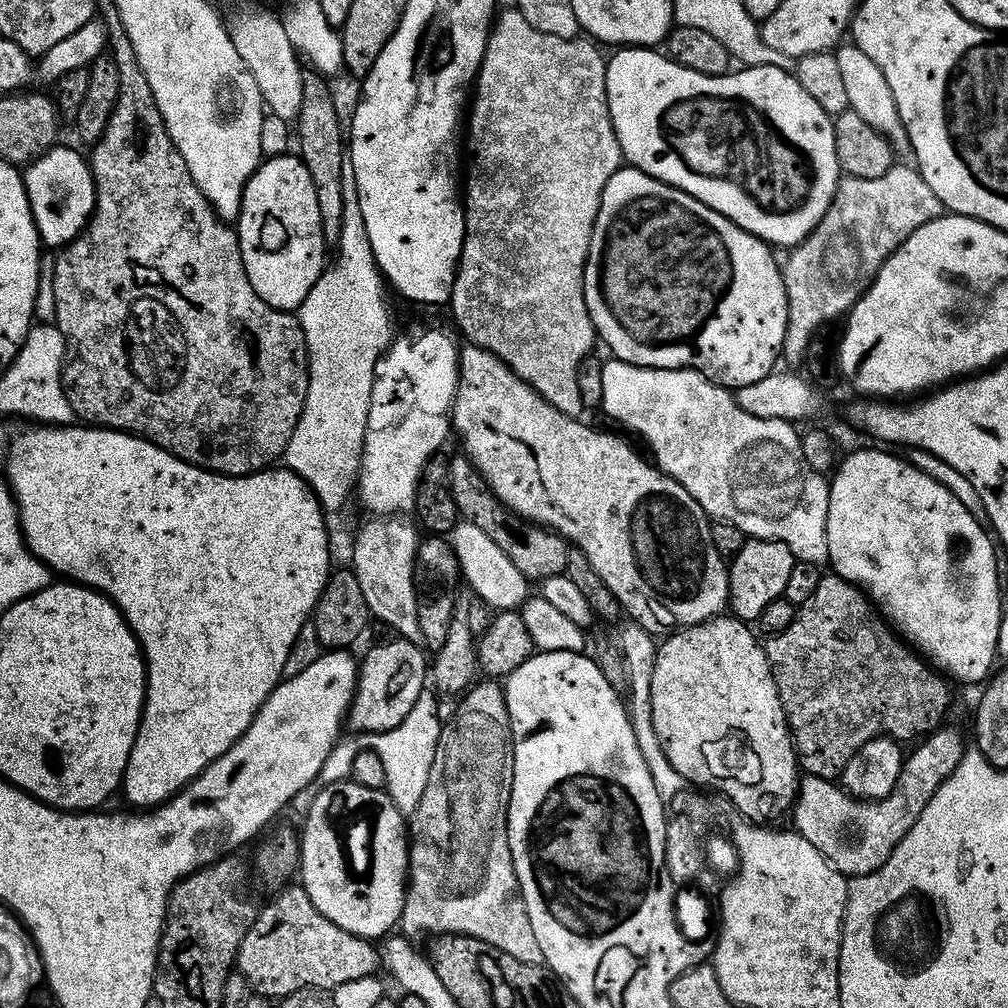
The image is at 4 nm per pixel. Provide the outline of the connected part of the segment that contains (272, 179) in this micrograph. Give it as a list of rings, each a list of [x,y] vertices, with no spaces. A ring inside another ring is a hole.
[[[299,155],[269,156],[257,166],[244,187],[240,215],[234,221],[234,231],[240,240],[240,253],[246,266],[246,278],[250,278],[250,286],[254,286],[258,298],[283,312],[299,309],[306,294],[310,294],[314,282],[318,282],[321,272],[326,267],[326,245],[318,210],[318,194],[314,194],[310,170],[306,170]]]

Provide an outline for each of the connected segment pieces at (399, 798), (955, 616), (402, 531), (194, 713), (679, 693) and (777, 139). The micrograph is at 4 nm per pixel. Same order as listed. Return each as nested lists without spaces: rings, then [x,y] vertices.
[[[425,689],[418,696],[418,700],[411,707],[409,714],[406,714],[406,718],[399,723],[398,727],[384,732],[359,731],[356,735],[350,734],[352,736],[347,739],[346,736],[341,737],[333,745],[330,754],[327,755],[318,776],[292,799],[291,811],[294,810],[298,813],[298,816],[307,815],[310,806],[313,805],[314,798],[324,789],[324,786],[347,779],[352,773],[357,754],[372,751],[378,754],[378,758],[382,761],[382,766],[385,767],[385,791],[394,804],[398,806],[399,812],[406,818],[411,817],[414,810],[417,809],[418,802],[421,801],[423,790],[426,788],[430,766],[433,765],[434,750],[437,749],[437,740],[440,737],[442,716],[438,714],[436,699],[438,699],[437,695],[433,691]]]
[[[880,446],[872,447],[876,448],[860,448],[857,452],[850,453],[845,460],[843,457],[835,465],[830,476],[826,538],[828,539],[828,558],[831,571],[867,593],[885,621],[901,637],[911,641],[918,649],[919,655],[931,667],[939,670],[945,677],[951,678],[953,681],[956,679],[961,680],[964,684],[978,683],[977,685],[979,685],[989,679],[990,673],[993,671],[992,660],[997,659],[996,643],[998,642],[998,626],[1000,625],[1002,611],[1002,605],[1000,605],[1000,576],[996,573],[997,545],[994,543],[993,537],[986,531],[985,525],[976,520],[974,514],[970,514],[970,510],[966,510],[966,506],[962,506],[962,502],[958,502],[958,498],[954,498],[954,494],[950,494],[950,490],[946,490],[946,486],[942,486],[942,482],[938,482],[934,478],[930,478],[930,474],[918,470],[911,459],[903,460],[902,457],[895,456],[892,453],[895,451],[885,450]]]
[[[402,516],[369,517],[354,538],[350,564],[365,595],[369,615],[390,625],[401,639],[423,647],[427,640],[417,618],[415,585],[416,550],[420,536],[417,527],[406,520]]]
[[[80,422],[71,424],[29,423],[28,428],[16,432],[8,444],[8,477],[6,483],[12,490],[16,511],[20,514],[20,533],[28,549],[53,573],[69,581],[84,584],[113,600],[132,627],[140,650],[144,653],[144,713],[140,716],[138,734],[130,750],[122,781],[122,796],[136,810],[151,810],[158,804],[182,791],[212,760],[218,759],[236,739],[250,726],[256,711],[276,689],[285,675],[288,655],[296,644],[296,635],[309,623],[312,610],[328,581],[328,528],[324,525],[326,513],[316,500],[308,483],[287,466],[269,466],[247,476],[221,476],[207,472],[179,460],[165,448],[151,444],[139,434],[122,432],[103,426],[85,426]]]
[[[731,614],[714,616],[665,635],[659,641],[654,658],[650,703],[654,733],[670,766],[689,785],[705,784],[708,790],[717,788],[721,793],[716,792],[724,800],[728,799],[739,815],[753,822],[768,822],[771,816],[780,816],[784,811],[785,815],[795,805],[802,772],[778,686],[772,677],[772,663],[764,652],[764,644],[756,641],[755,635],[745,621]]]
[[[620,46],[613,52],[616,53],[613,56],[609,55],[606,60],[606,98],[614,134],[620,143],[620,155],[631,167],[698,198],[698,202],[730,218],[730,222],[754,234],[769,246],[781,244],[784,250],[788,250],[802,243],[812,233],[814,226],[818,226],[818,222],[826,214],[836,188],[841,182],[842,173],[838,166],[838,154],[834,150],[833,117],[828,116],[826,110],[822,110],[822,106],[818,106],[818,102],[814,102],[814,98],[806,94],[806,90],[802,90],[802,86],[791,71],[783,72],[772,64],[756,64],[753,68],[742,69],[741,72],[732,70],[723,76],[707,76],[674,63],[663,51],[652,46]]]

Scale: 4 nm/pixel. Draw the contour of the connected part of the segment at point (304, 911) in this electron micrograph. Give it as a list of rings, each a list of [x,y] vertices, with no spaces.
[[[302,886],[285,887],[265,908],[261,907],[256,920],[246,930],[246,938],[238,946],[235,971],[240,972],[250,982],[253,993],[260,996],[283,998],[303,988],[333,989],[342,982],[354,982],[354,978],[373,975],[382,960],[371,939],[355,936],[342,926],[334,926],[310,902]]]

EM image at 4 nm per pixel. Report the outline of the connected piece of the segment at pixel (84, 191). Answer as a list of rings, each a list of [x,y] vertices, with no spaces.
[[[53,146],[37,156],[23,169],[24,189],[30,202],[32,217],[41,245],[59,250],[76,239],[92,217],[96,205],[96,183],[89,161],[72,148]]]

